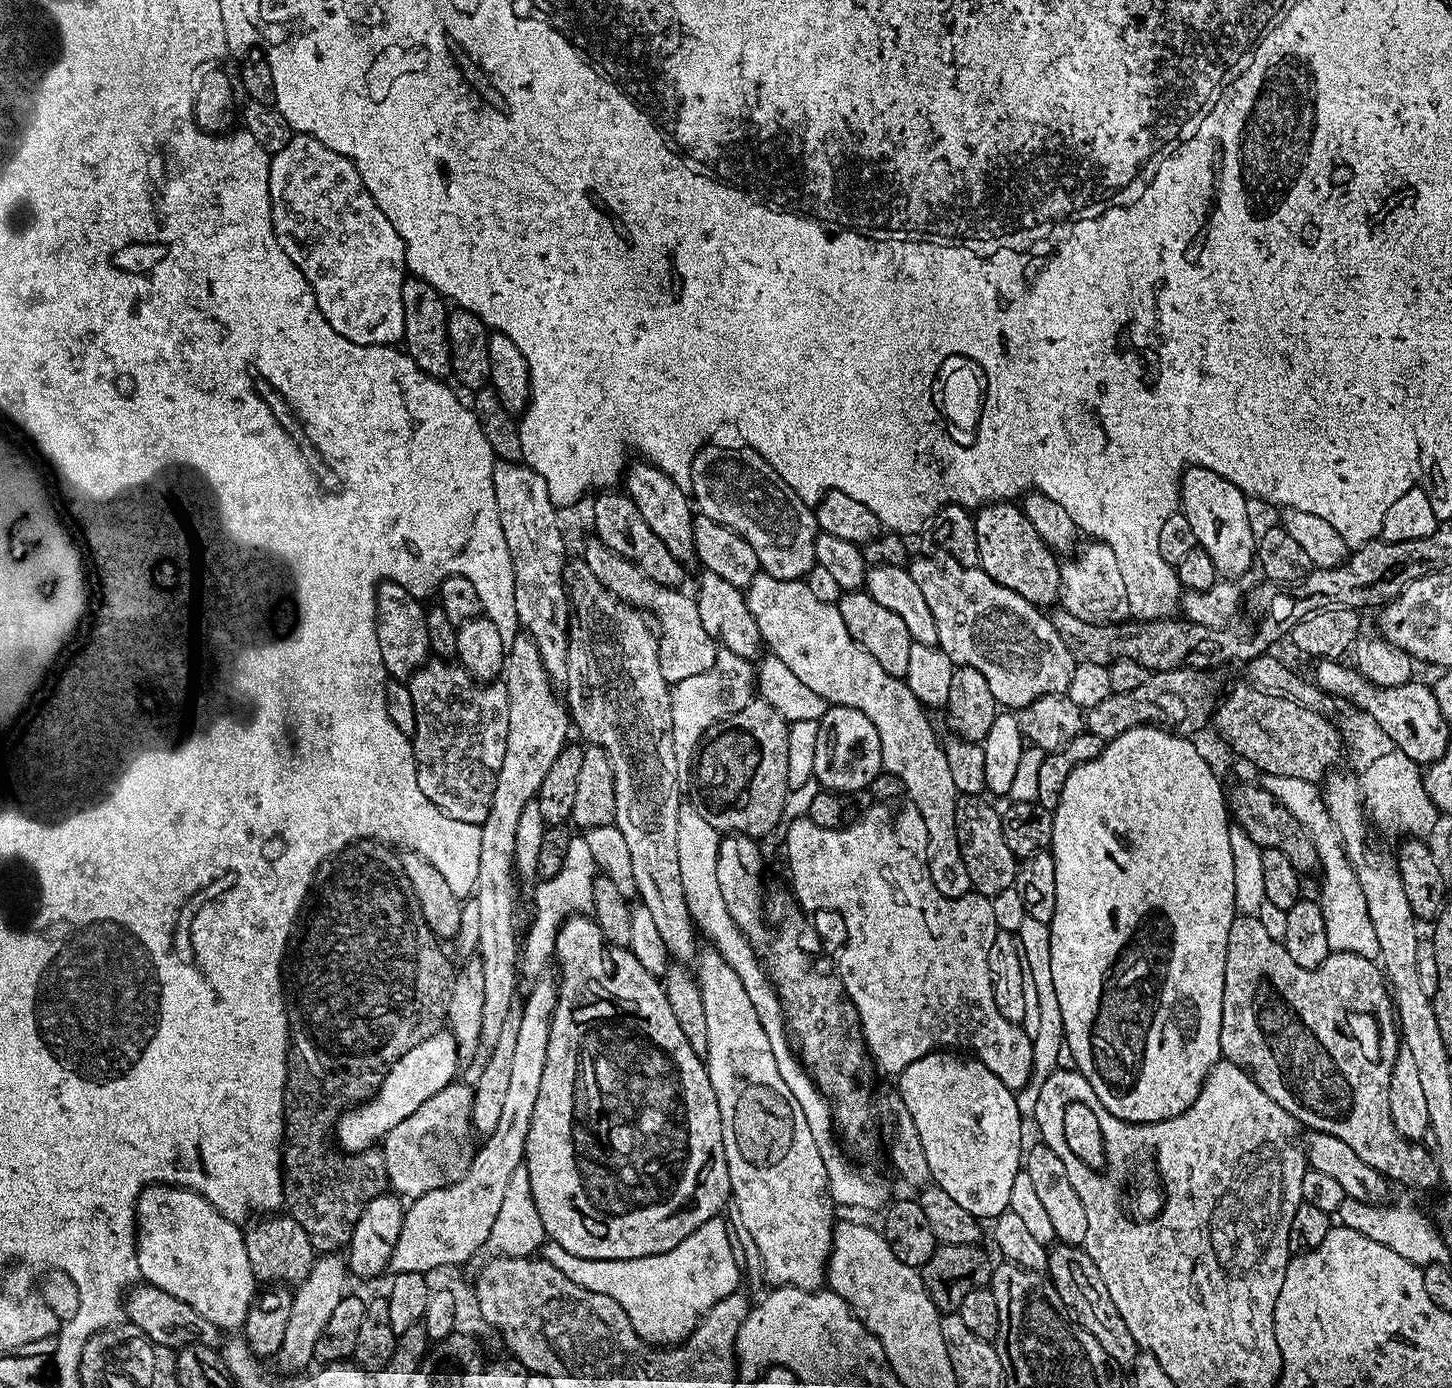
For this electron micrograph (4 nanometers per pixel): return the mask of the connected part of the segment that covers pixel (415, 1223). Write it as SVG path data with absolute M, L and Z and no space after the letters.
M540 976L529 990L528 997L522 1000L522 1026L518 1026L510 1086L507 1087L498 1126L486 1136L485 1144L479 1145L472 1165L460 1181L422 1194L407 1205L402 1234L398 1234L390 1261L393 1273L432 1274L435 1268L466 1263L479 1248L487 1245L510 1176L516 1167L524 1163L524 1147L530 1134L530 1122L534 1118L534 1102L538 1102L538 1086L542 1083L542 1069L546 1066L546 1042L550 1042L550 1022L556 1005L557 987L553 977L551 980L548 976Z

